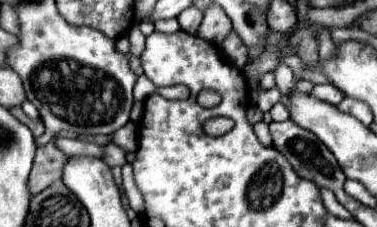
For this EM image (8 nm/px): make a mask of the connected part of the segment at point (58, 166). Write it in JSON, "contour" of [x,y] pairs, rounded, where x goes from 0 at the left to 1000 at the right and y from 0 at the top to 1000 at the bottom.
{"contour":[[[125,630],[125,639],[103,639],[98,648],[98,683],[88,709],[88,744],[77,771],[77,841],[82,859],[125,833],[135,806],[162,789],[162,744],[167,744],[167,709],[178,700],[178,683],[167,683],[146,630]]]}

